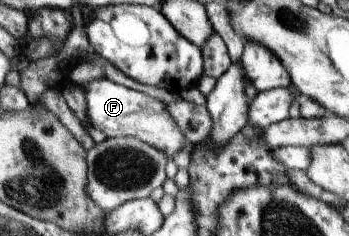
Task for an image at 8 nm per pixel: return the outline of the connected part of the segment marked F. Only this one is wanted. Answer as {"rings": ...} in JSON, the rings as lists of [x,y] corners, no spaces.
{"rings":[[[107,79],[91,80],[82,87],[87,98],[86,120],[105,136],[138,138],[161,150],[161,154],[167,156],[167,162],[172,162],[182,148],[192,144],[181,134],[179,126],[167,110],[167,105],[162,101]]]}

